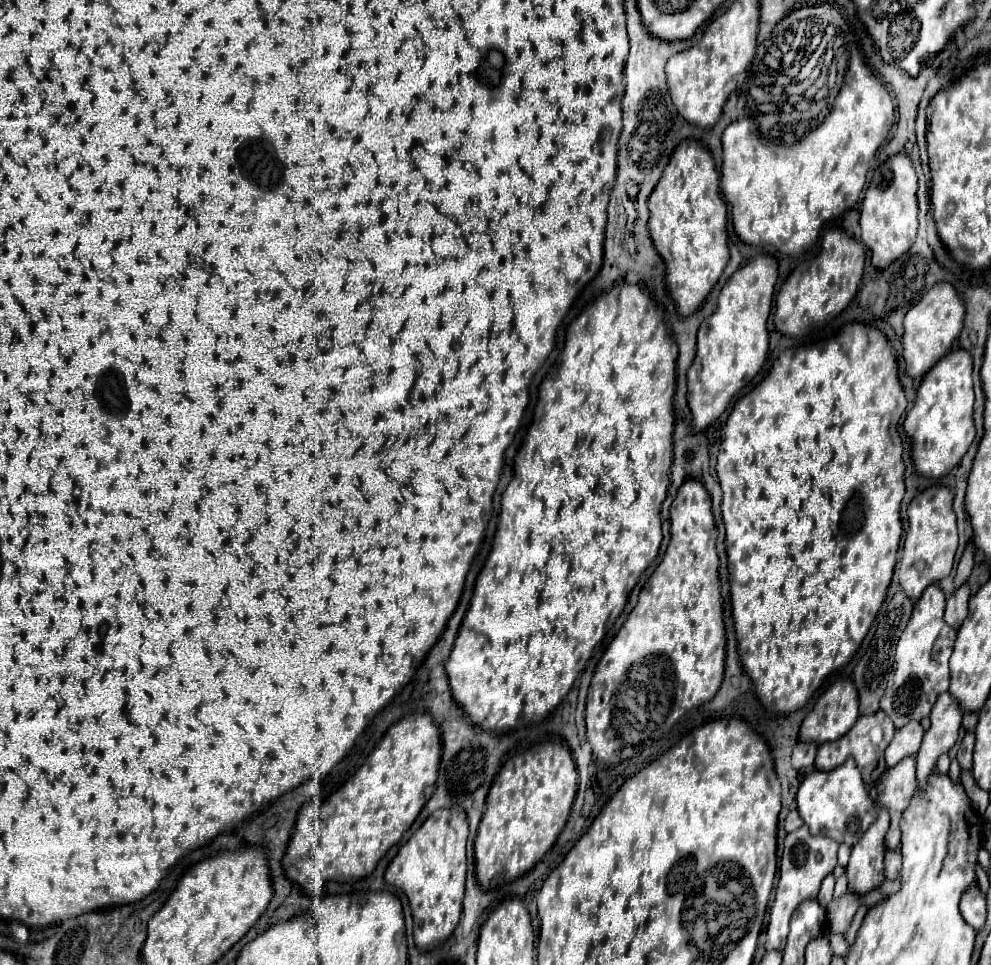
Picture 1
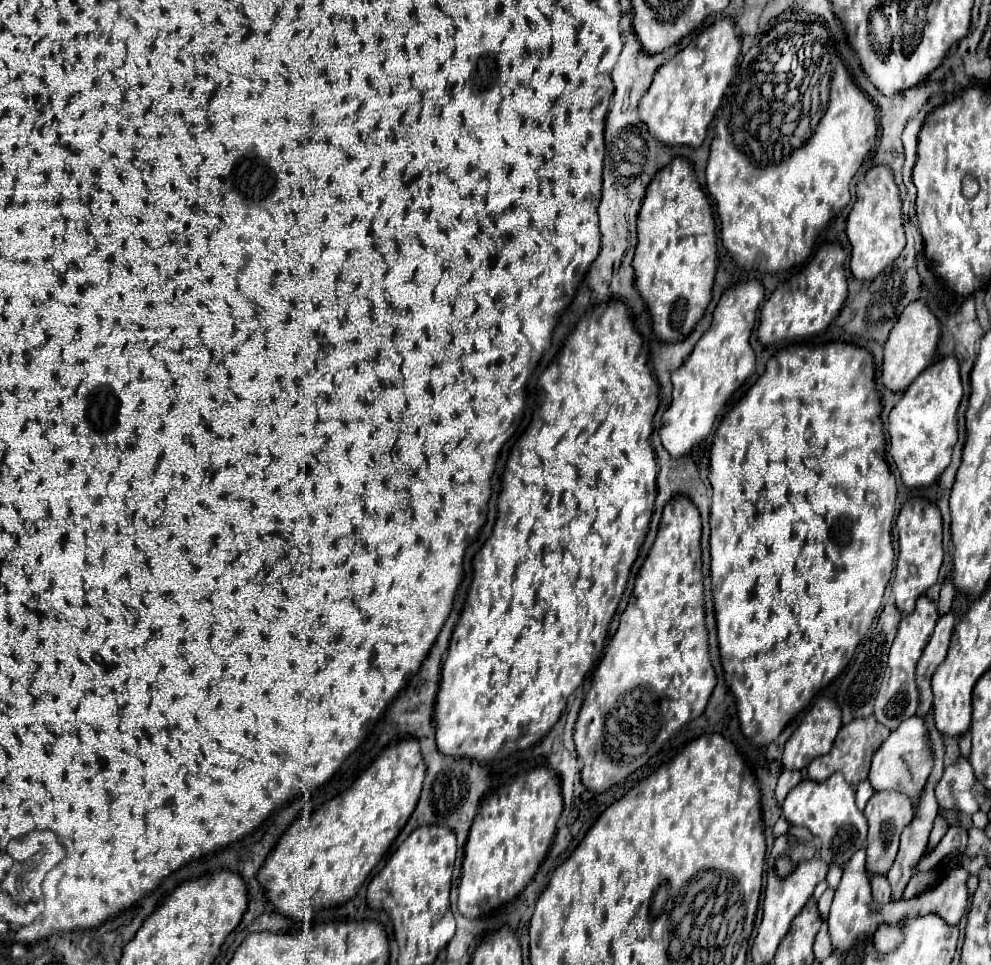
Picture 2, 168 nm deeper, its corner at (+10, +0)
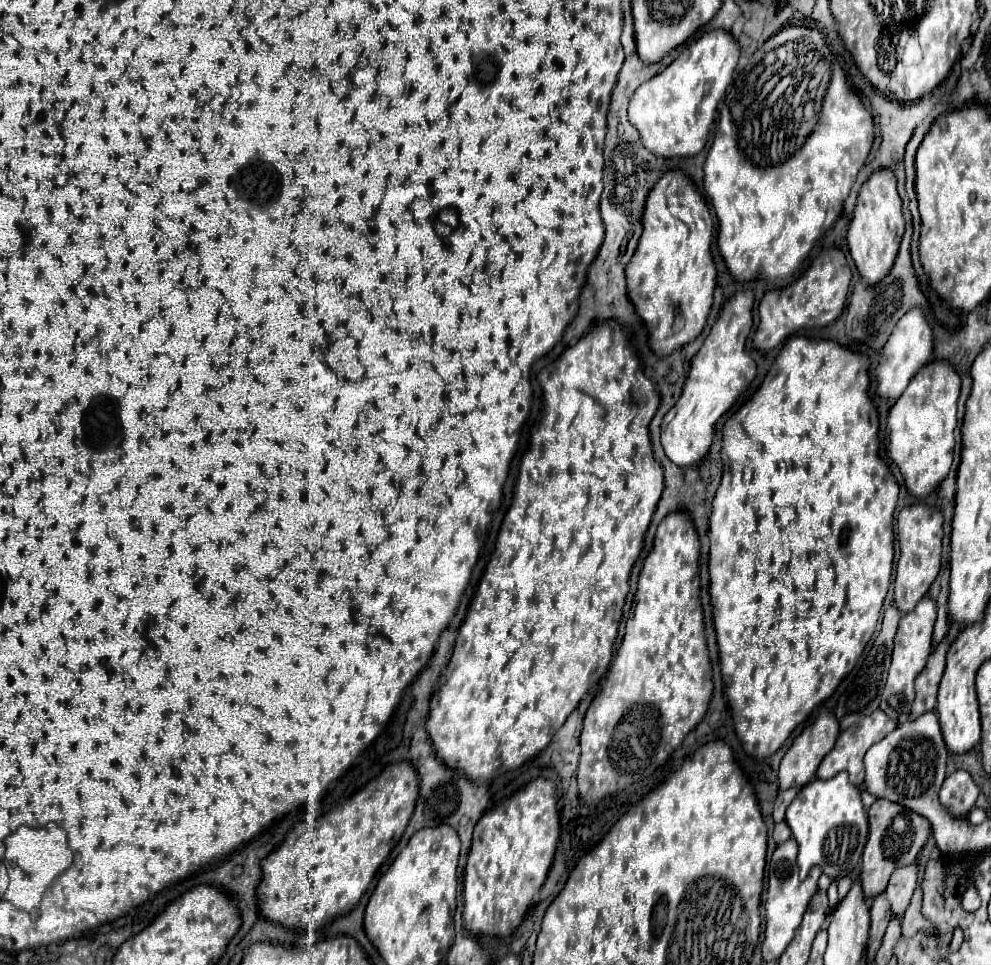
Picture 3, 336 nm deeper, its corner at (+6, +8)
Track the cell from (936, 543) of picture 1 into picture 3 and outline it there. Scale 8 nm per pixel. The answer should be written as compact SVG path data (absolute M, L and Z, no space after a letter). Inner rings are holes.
M926 504L906 506L898 514L898 538L900 538L900 560L896 564L894 580L894 604L906 614L914 610L918 600L924 598L930 584L934 582L940 570L940 552L942 552L942 512L932 510Z

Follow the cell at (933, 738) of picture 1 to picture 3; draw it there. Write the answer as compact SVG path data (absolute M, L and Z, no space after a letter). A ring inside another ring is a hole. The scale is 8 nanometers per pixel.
M910 864L904 868L896 868L896 872L890 878L890 884L886 888L886 898L890 902L892 914L896 916L904 916L910 898L914 894L916 888L916 874L918 874L918 866Z

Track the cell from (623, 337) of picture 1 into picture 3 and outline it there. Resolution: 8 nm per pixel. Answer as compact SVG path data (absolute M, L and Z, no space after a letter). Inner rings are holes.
M616 320L606 322L608 326L596 326L590 334L586 334L578 344L570 346L558 360L545 367L539 374L538 380L542 384L544 394L544 410L531 432L530 450L524 454L520 462L520 476L514 492L512 506L504 516L504 524L500 528L494 552L486 566L486 572L480 580L472 598L470 608L466 614L464 624L460 626L454 656L448 662L446 672L440 676L440 682L432 696L432 710L426 724L428 736L434 742L436 756L448 766L458 768L466 778L476 784L486 784L500 774L522 766L526 760L538 756L552 740L556 730L566 722L566 718L574 712L582 696L608 672L614 640L618 634L618 624L622 620L622 606L628 594L628 578L632 564L636 562L644 534L650 526L652 514L664 490L664 472L662 466L654 460L648 424L654 418L660 396L656 386L644 376L638 358L632 346L626 340L624 328L616 324Z

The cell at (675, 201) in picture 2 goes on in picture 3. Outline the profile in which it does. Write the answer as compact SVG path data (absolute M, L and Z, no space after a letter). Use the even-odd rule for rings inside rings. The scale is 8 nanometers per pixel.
M680 170L666 172L658 184L650 190L646 200L646 212L642 218L642 236L630 264L626 266L626 284L628 296L636 308L636 314L644 322L648 330L648 346L656 356L670 356L674 350L692 342L706 326L708 312L714 302L714 286L716 286L716 268L710 254L712 230L714 220L704 202L698 194L696 186L688 176Z

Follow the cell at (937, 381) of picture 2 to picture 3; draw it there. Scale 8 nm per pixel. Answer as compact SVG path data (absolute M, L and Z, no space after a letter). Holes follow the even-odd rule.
M932 362L914 376L910 388L890 408L888 456L900 468L908 494L912 496L928 496L950 472L958 396L960 376L954 366L950 362Z

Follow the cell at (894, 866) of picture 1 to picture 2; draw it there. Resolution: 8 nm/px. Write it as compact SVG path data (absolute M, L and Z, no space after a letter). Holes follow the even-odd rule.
M872 874L872 894L880 904L890 902L890 882L884 874Z

